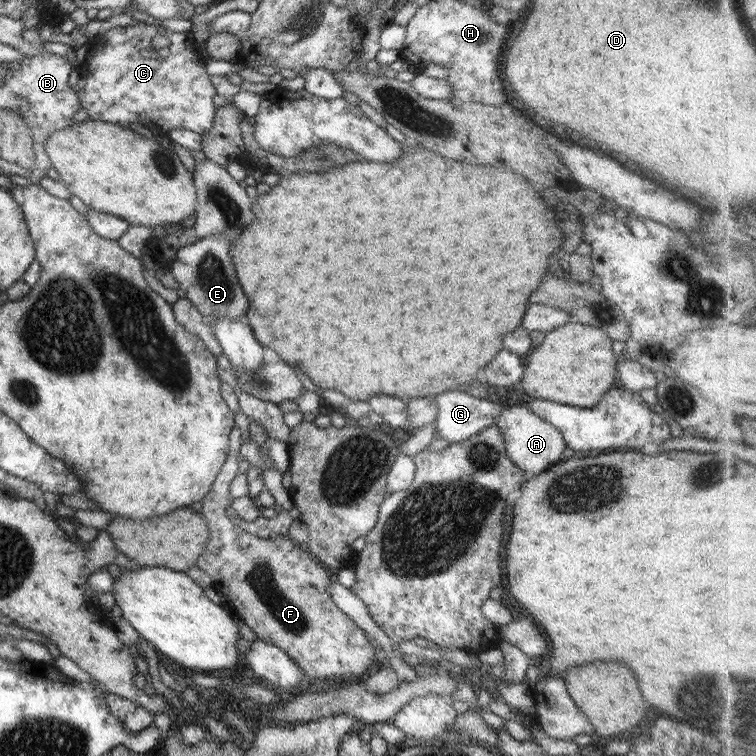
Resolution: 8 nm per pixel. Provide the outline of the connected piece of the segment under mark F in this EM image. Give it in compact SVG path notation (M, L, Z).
M236 426L229 434L229 456L223 464L211 491L200 501L202 504L202 516L206 519L210 538L208 546L196 561L196 566L202 569L212 579L212 586L218 592L222 592L224 604L244 624L247 624L257 638L267 644L272 644L284 650L292 656L296 667L304 671L306 678L329 679L334 676L356 676L363 678L368 674L368 668L377 662L370 641L358 625L341 609L338 609L330 598L327 586L336 581L335 573L314 559L304 546L296 545L296 541L290 536L275 536L272 539L258 537L255 533L242 530L225 513L234 500L229 495L228 488L238 470L236 453L241 445L241 434Z

